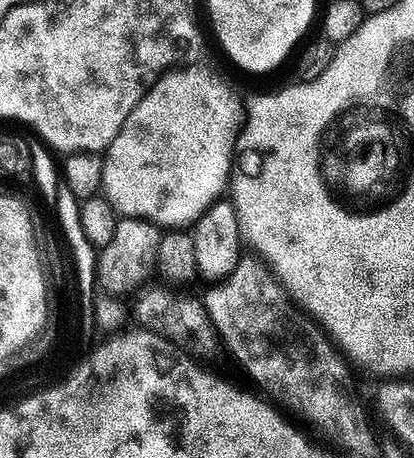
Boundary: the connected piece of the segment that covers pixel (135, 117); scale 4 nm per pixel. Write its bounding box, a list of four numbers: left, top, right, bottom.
[102,67,245,227]

